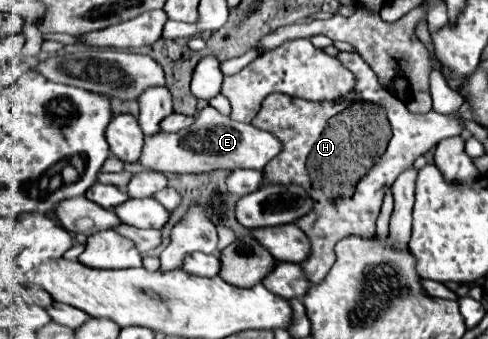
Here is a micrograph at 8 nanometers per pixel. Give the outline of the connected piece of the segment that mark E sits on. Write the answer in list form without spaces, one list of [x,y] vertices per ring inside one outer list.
[[[205,106],[199,110],[191,128],[185,128],[177,134],[157,132],[155,136],[145,136],[145,146],[139,156],[139,164],[149,164],[143,168],[157,170],[157,172],[173,172],[173,174],[201,174],[215,168],[223,170],[237,170],[237,168],[251,168],[263,170],[269,160],[273,160],[281,152],[281,142],[251,124],[235,122],[229,116],[221,116],[215,108]]]

